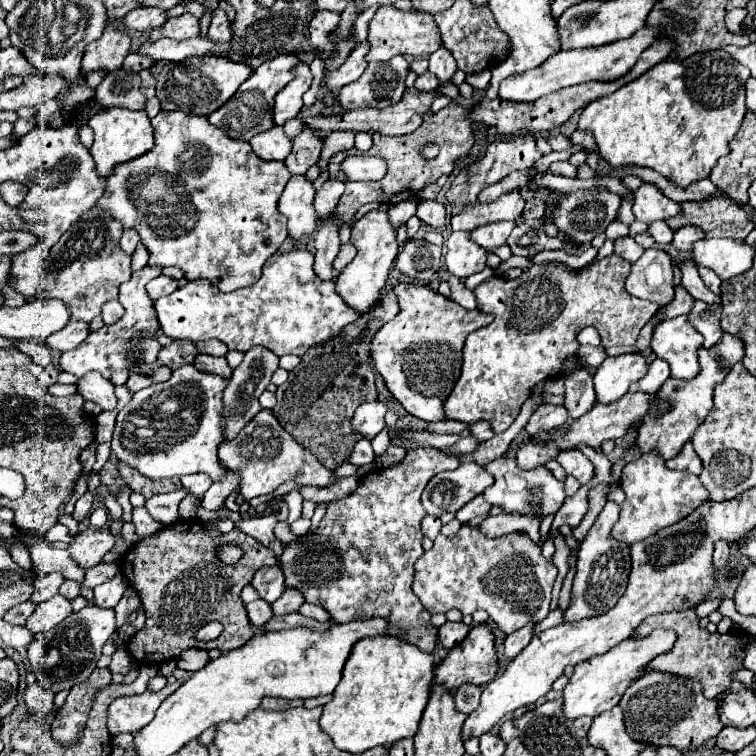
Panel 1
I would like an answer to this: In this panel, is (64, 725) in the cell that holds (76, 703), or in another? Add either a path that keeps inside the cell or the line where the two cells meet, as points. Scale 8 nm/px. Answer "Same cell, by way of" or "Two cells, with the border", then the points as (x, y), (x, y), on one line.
Same cell, by way of (63, 713)

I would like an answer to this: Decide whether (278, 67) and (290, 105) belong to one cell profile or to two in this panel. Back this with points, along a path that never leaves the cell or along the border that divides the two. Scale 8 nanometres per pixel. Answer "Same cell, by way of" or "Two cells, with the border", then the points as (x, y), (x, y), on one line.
Two cells, with the border (276, 125), (273, 122), (275, 98), (294, 78), (292, 69), (300, 61)

